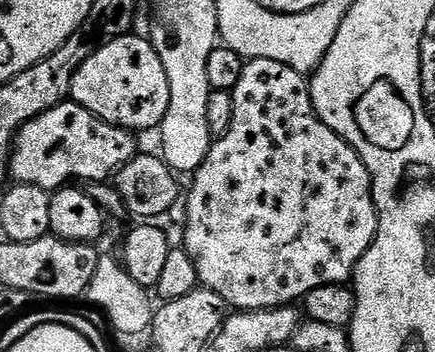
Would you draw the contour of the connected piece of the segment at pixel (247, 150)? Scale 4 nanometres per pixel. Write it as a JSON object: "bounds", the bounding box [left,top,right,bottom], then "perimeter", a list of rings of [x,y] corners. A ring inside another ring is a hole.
{"bounds":[182,59,376,311],"perimeter":[[[249,59],[242,69],[242,77],[236,88],[231,91],[234,101],[234,121],[230,121],[230,129],[213,142],[210,153],[206,153],[206,161],[191,176],[192,188],[187,188],[188,216],[184,219],[184,240],[182,246],[190,253],[190,261],[194,261],[194,269],[198,269],[201,284],[207,290],[218,293],[229,308],[236,311],[265,311],[271,307],[287,307],[303,300],[314,289],[322,285],[335,283],[347,284],[356,273],[356,266],[361,257],[370,249],[376,236],[376,206],[372,200],[372,178],[364,167],[358,153],[334,129],[327,127],[318,116],[312,104],[312,89],[309,80],[299,75],[290,65],[282,61],[269,59]]]}

